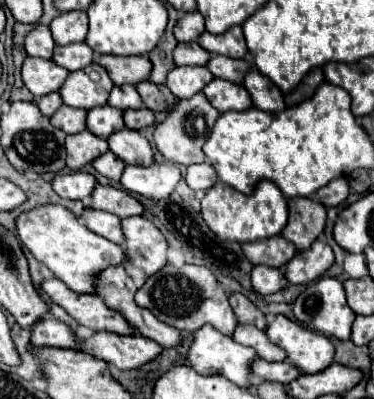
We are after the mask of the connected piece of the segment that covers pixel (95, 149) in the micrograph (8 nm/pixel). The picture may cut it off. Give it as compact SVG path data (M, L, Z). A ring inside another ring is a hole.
M89 130L67 136L65 148L67 148L67 166L71 170L81 170L85 164L93 162L95 156L101 156L103 152L109 150L107 142L97 138Z

